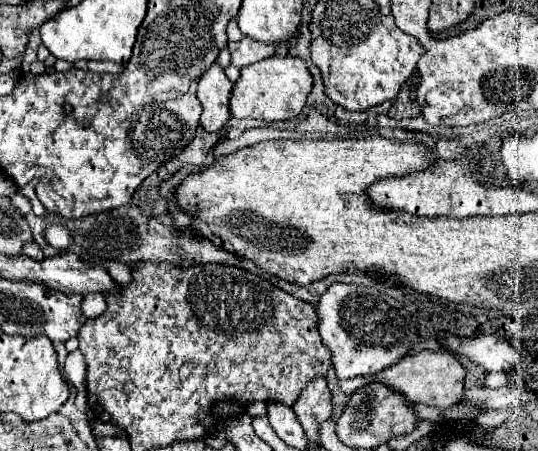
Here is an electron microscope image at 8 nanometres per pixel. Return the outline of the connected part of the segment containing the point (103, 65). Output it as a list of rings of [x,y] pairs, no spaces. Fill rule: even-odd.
[[[75,62],[75,66],[79,70],[91,70],[91,72],[111,72],[111,74],[119,74],[123,70],[121,64],[113,64],[113,62]]]

